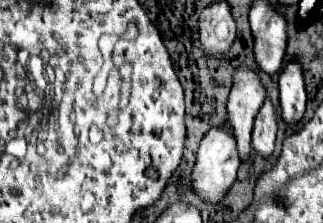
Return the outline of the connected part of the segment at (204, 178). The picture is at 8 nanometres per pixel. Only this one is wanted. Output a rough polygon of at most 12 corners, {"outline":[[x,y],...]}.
{"outline":[[227,123],[199,145],[193,189],[209,203],[225,197],[241,163]]}

